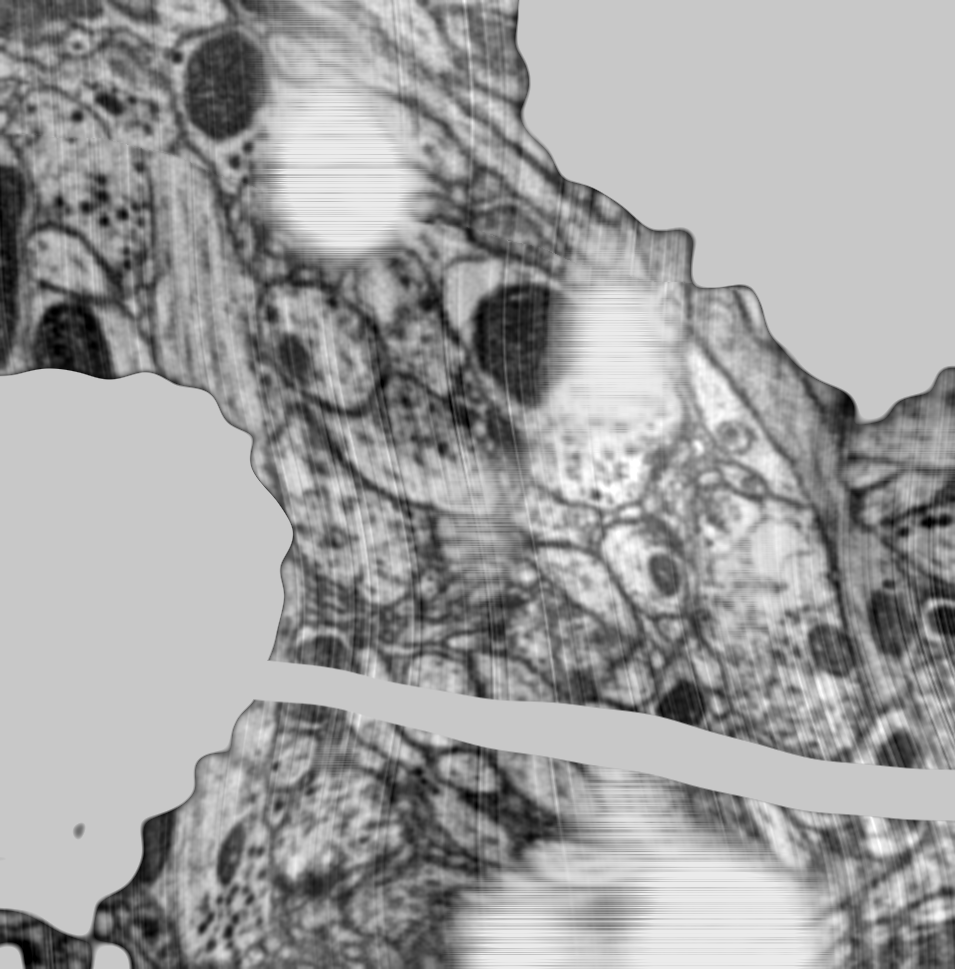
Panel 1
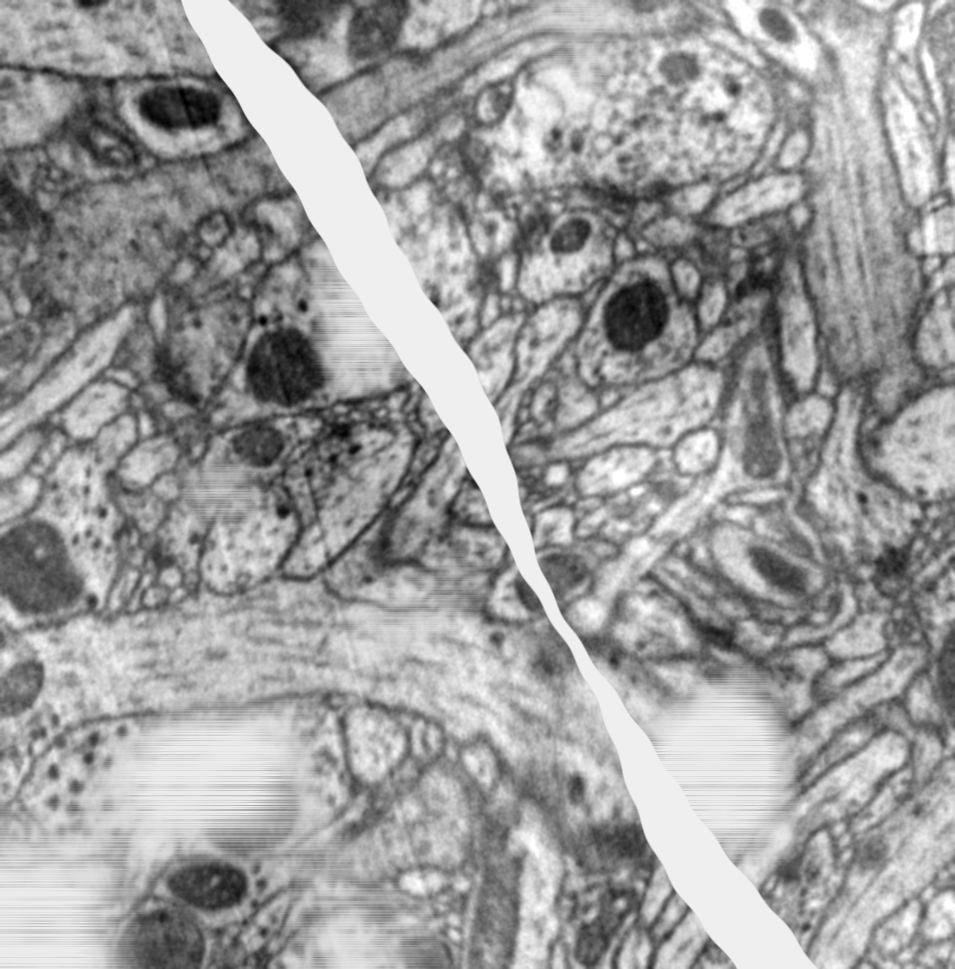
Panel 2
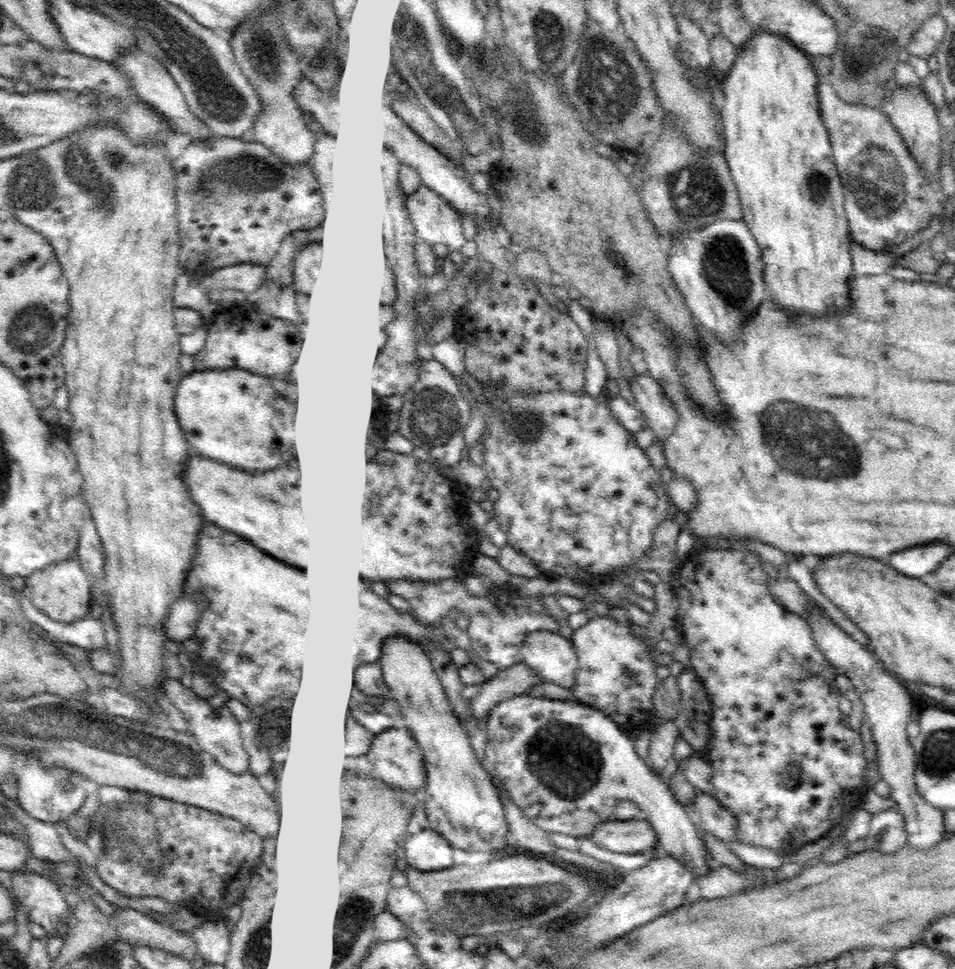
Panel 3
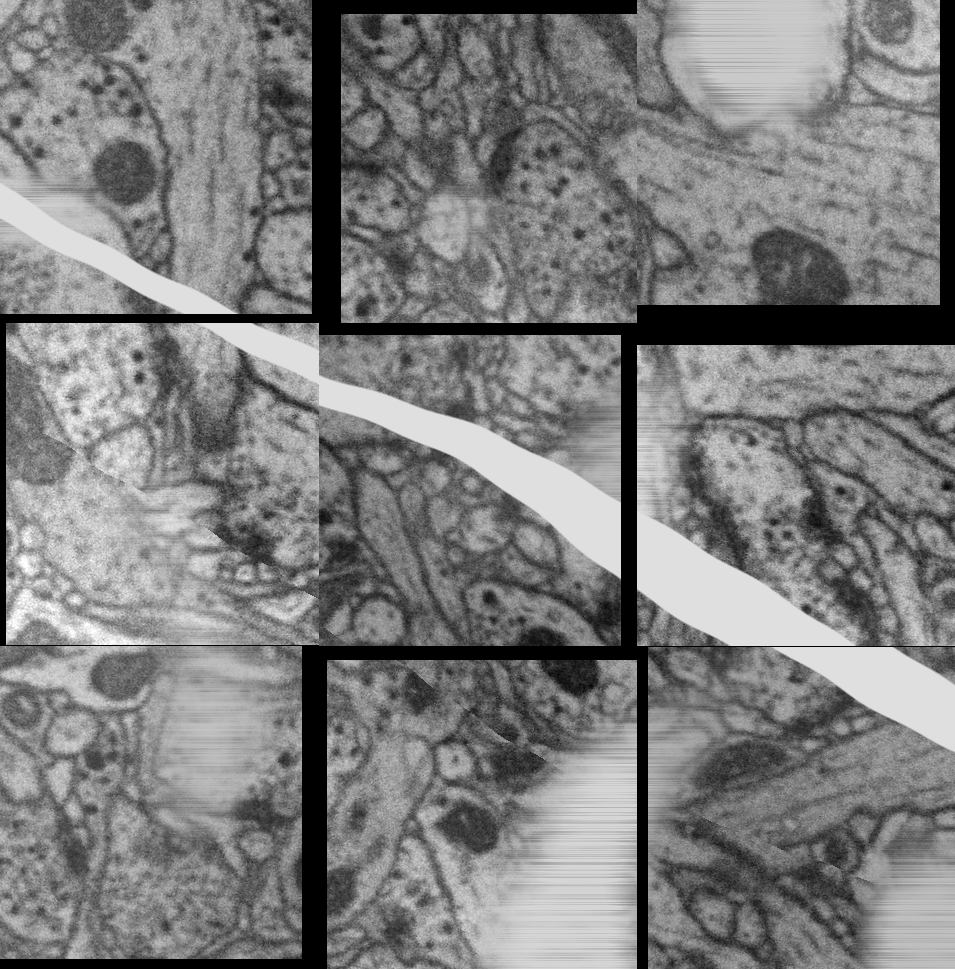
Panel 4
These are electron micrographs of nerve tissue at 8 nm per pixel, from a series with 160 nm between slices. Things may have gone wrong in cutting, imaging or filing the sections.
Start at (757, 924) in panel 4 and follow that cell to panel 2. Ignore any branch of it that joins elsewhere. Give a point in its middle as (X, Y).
(920, 169)

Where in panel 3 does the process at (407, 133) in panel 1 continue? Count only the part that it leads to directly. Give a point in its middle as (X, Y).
(434, 219)

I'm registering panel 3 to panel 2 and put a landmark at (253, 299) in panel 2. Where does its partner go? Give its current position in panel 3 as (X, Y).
(584, 386)

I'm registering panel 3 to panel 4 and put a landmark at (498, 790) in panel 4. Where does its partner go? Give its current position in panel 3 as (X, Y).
(463, 881)

